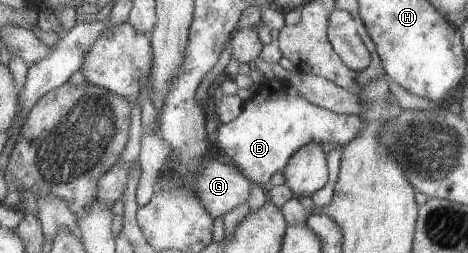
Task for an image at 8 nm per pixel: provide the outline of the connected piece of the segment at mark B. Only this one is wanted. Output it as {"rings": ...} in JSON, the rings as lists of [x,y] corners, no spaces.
{"rings":[[[286,80],[282,83],[270,81],[260,84],[252,96],[242,102],[240,113],[230,123],[219,125],[217,129],[217,147],[227,155],[239,171],[250,181],[265,188],[268,187],[268,179],[275,171],[282,171],[288,158],[300,147],[308,143],[333,143],[339,146],[346,145],[350,139],[354,139],[362,129],[362,119],[352,114],[337,114],[333,111],[316,107],[304,97],[298,95],[298,91]]]}

